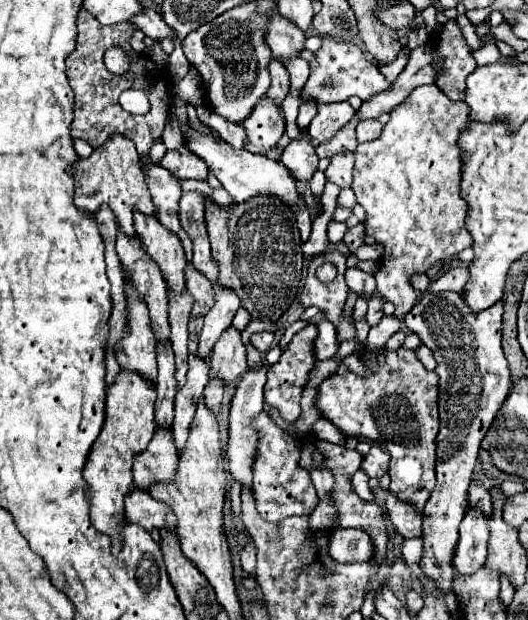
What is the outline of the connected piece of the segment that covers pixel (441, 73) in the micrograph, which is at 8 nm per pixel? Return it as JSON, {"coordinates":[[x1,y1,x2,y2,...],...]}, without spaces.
{"coordinates":[[448,20,444,28,434,36,436,62,432,64,438,72,436,86,454,102,464,100,464,82,470,72,476,70,476,60,466,42,462,42,462,32,456,20]]}

